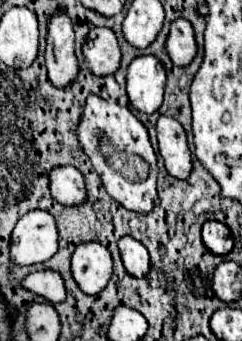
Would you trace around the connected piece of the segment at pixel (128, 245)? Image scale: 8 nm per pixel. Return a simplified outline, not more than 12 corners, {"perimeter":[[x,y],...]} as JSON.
{"perimeter":[[122,237],[118,243],[122,263],[134,277],[150,269],[146,247]]}

